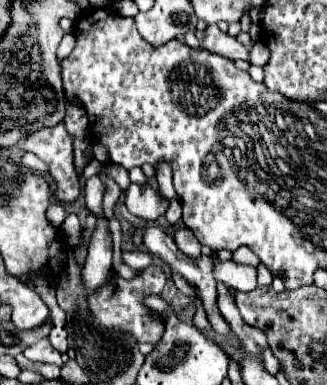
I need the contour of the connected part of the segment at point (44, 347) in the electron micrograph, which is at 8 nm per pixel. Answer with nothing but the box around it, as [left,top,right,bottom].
[24,339,64,367]

